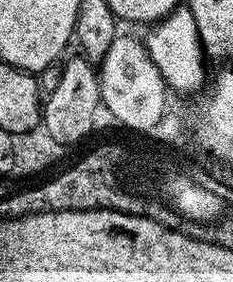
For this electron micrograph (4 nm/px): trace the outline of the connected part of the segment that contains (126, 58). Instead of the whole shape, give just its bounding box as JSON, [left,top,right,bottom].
[97,33,169,133]

